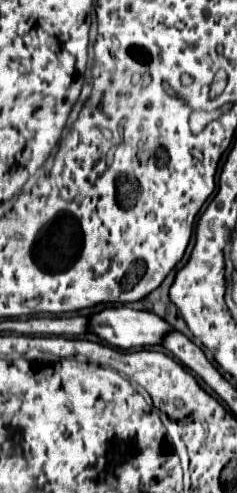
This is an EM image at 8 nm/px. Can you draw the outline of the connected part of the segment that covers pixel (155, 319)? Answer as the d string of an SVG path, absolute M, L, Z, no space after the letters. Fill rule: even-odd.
M128 306L106 308L92 316L92 334L116 348L160 346L174 328L160 316Z

